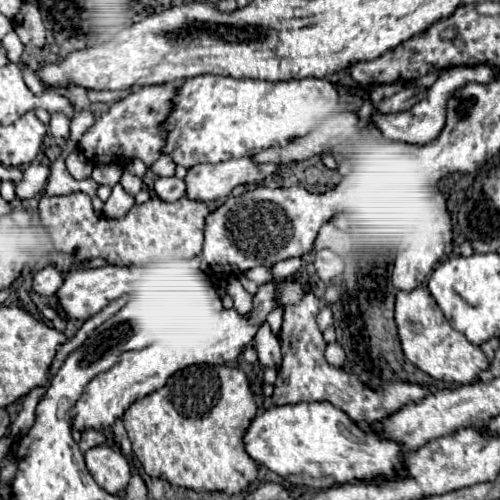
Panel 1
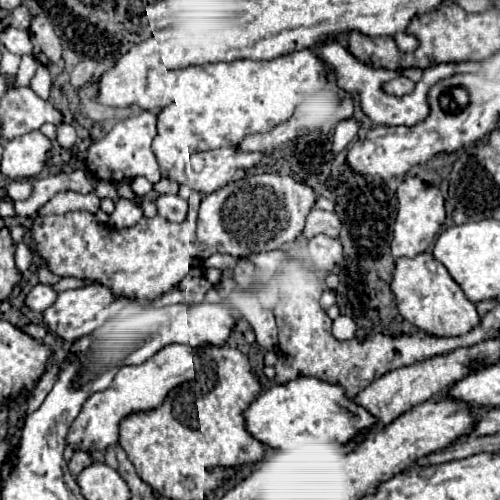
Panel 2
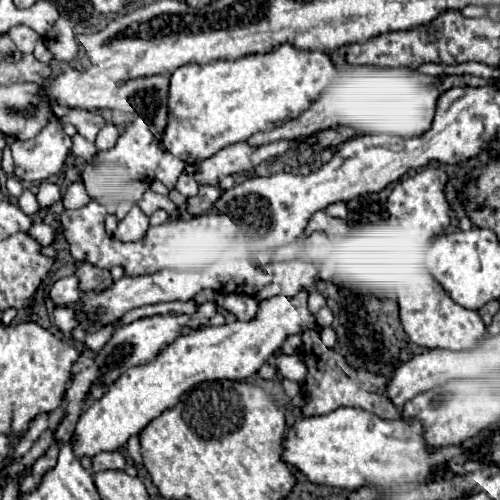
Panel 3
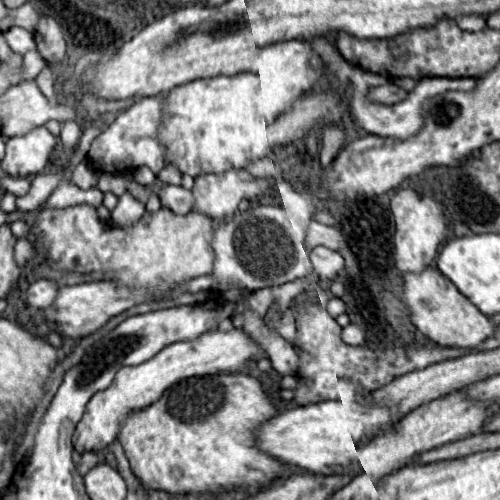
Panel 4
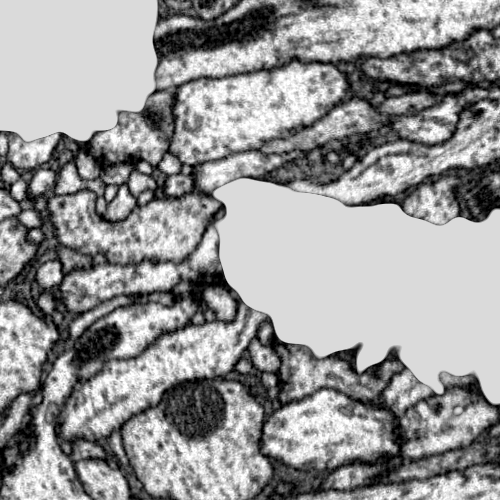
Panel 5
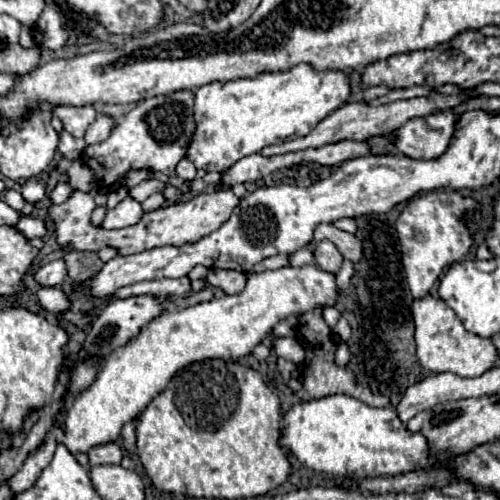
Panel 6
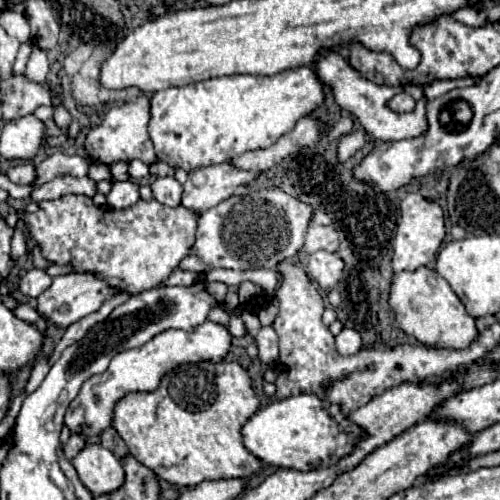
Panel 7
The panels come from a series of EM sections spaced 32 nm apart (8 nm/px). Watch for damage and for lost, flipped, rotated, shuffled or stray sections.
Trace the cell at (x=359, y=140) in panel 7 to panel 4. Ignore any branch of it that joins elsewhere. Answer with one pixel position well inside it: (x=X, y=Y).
(x=334, y=139)

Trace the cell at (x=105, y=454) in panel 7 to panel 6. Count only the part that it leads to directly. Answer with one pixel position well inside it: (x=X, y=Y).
(x=122, y=489)

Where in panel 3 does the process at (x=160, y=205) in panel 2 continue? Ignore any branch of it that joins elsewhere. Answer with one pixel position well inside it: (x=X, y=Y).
(x=196, y=206)

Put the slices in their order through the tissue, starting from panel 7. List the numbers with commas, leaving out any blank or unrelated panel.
7, 2, 4, 1, 5, 3, 6

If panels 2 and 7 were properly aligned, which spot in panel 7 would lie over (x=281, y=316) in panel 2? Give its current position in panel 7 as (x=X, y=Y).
(x=283, y=332)

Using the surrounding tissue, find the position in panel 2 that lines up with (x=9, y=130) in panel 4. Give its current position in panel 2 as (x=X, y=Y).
(x=6, y=134)

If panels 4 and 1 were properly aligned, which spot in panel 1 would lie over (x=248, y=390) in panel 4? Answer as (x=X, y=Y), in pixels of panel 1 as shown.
(x=236, y=382)

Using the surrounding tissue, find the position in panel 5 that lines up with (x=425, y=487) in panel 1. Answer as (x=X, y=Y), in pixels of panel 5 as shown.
(x=404, y=456)

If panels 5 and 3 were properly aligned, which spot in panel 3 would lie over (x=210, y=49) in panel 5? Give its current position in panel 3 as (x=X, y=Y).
(x=200, y=33)

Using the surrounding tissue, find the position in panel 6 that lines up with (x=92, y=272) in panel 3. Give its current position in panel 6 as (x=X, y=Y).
(x=76, y=257)

